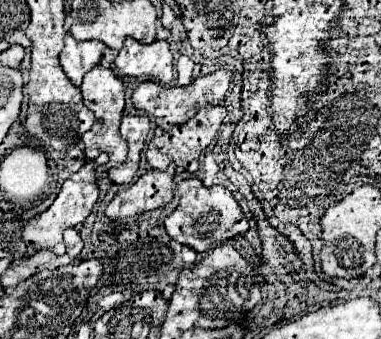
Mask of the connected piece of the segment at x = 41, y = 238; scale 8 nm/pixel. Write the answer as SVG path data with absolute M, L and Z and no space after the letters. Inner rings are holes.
M85 161L85 165L63 183L63 187L61 187L57 199L53 201L53 205L47 211L43 211L41 215L35 215L33 219L27 221L27 225L23 227L23 233L21 233L21 239L27 245L25 257L29 257L29 255L33 255L41 249L49 249L55 255L65 253L63 231L83 223L89 217L89 213L93 211L93 205L97 203L99 189L97 189L97 179L95 179L95 167L97 167L97 161Z

